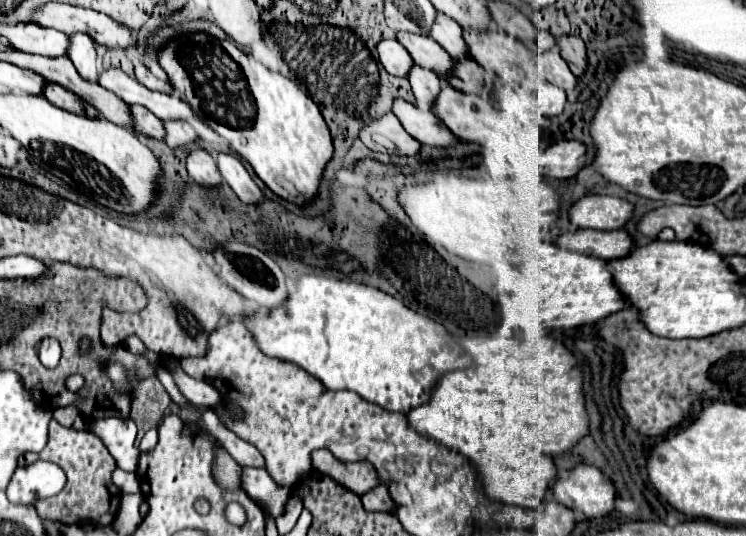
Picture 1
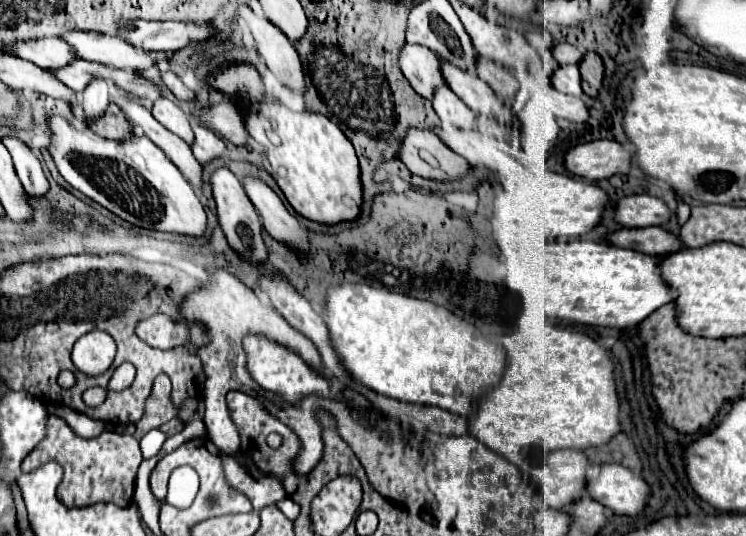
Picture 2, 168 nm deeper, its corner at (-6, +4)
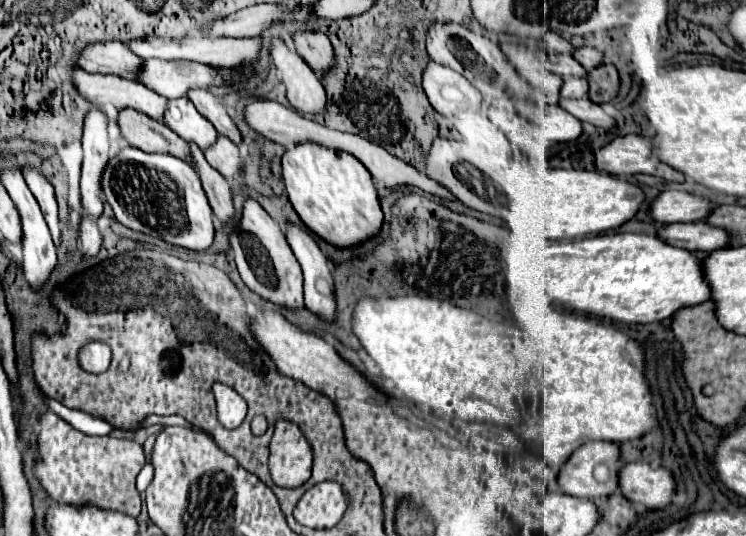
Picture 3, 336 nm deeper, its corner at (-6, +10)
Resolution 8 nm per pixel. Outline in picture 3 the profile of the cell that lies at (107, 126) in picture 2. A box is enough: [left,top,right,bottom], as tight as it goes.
[118,109,194,165]

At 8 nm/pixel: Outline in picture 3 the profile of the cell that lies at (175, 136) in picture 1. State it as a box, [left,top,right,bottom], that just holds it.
[204,135,244,179]

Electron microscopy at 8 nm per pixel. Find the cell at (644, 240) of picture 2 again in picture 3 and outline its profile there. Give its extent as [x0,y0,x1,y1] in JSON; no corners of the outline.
[658,223,730,251]

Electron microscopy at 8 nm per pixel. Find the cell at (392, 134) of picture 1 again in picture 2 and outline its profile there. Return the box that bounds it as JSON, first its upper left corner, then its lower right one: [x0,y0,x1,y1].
[398,127,470,181]

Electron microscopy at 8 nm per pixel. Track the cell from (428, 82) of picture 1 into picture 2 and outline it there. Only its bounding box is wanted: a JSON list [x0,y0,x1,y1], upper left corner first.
[432,85,474,129]

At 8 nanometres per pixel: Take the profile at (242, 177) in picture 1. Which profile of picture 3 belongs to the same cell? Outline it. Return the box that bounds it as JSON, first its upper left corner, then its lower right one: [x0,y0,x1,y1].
[284,225,336,323]

